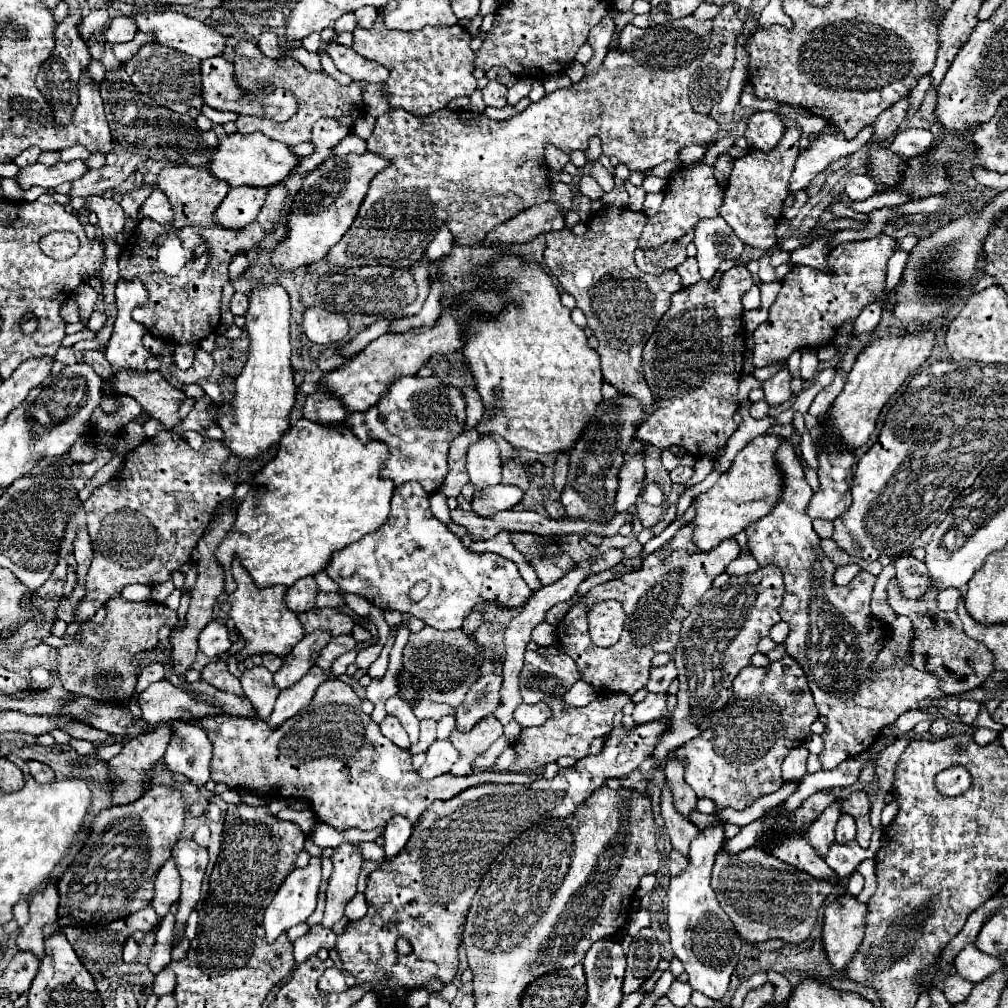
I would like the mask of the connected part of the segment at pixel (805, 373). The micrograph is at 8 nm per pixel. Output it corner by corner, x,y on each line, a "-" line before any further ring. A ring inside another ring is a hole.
809,350
803,351
800,362
801,379
810,380
814,376
815,371
817,372
818,363
819,359
816,353

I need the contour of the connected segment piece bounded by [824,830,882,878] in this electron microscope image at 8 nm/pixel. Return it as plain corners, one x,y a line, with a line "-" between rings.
876,830
874,836
872,836
872,844
868,850
862,850
858,846
856,840
848,842
848,844
838,844
838,842
832,842
828,854
826,854
826,864
840,876
840,878
846,878
850,876
856,866
866,860
866,858
874,858
874,854
878,852
880,848
880,842
882,842
882,830

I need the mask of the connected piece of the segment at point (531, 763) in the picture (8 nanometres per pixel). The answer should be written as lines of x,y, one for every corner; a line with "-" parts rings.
606,694
606,696
598,696
596,700
592,700
584,708
572,708
570,706
566,710
564,710
566,704
560,698
550,698
546,702
550,704
554,718
546,720
542,726
522,730
520,738
514,742
514,750
516,750
518,758
516,758
516,764
510,768
512,772
530,770
536,774
542,766
555,762
560,757
570,756
580,760
580,758
588,756
592,738
596,738
596,736
604,738
606,734
610,734
614,714
620,712
626,702
630,702
630,696
626,696
626,694

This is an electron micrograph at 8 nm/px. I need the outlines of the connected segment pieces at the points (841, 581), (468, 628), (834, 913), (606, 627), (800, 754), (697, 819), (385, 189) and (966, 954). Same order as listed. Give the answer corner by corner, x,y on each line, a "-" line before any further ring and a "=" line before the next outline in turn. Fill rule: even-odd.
851,564
837,568
834,574
834,583
839,586
848,584
859,572
860,567
857,564
=
472,610
470,612
470,616
466,618
466,622
464,622
464,626
462,626
462,630
466,632
466,634
472,634
480,624
484,622
484,616
482,616
482,612
480,610
=
842,894
824,910
824,948
836,970
844,970
862,944
866,904
856,896
=
606,600
590,606
588,610
588,632
596,646
608,648
614,646
620,638
624,626
624,610
620,602
=
798,746
794,750
790,750
790,754
784,758
782,762
782,778
784,782
792,782
792,780
802,780
806,774
806,758
808,758
808,750
806,746
=
694,810
694,814
692,814
692,824
696,824
700,830
704,830
704,828
710,828
710,826
714,826
714,822
718,822
720,826
724,826
724,822
722,820
716,820
716,814
700,814
698,810
=
694,16
644,30
630,22
620,34
618,50
610,50
594,74
584,76
566,90
546,94
540,102
530,104
522,114
504,122
490,120
488,116
470,110
442,108
428,118
418,118
402,108
392,108
376,120
376,128
366,140
368,152
390,160
390,166
372,178
368,196
358,210
358,218
354,218
354,226
350,226
342,240
332,246
326,260
346,268
372,264
410,268
422,258
430,238
434,238
442,224
448,224
458,244
476,244
484,240
490,230
518,212
549,201
551,185
545,173
546,142
552,142
570,154
572,150
588,150
588,140
596,134
602,140
604,154
618,156
618,160
632,172
654,168
666,160
678,160
680,150
686,146
708,146
720,132
718,122
712,120
708,112
728,88
732,72
732,68
698,66
708,50
710,30
712,20
700,22
=
968,944
954,958
954,966
962,978
966,978
972,984
978,984
978,982
990,978
994,972
998,972
1006,964
1000,958
992,958
988,954
982,954
974,944

